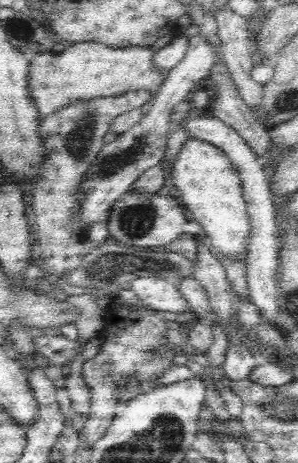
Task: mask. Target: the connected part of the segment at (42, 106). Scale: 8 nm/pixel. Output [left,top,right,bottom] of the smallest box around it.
[28,41,166,121]

